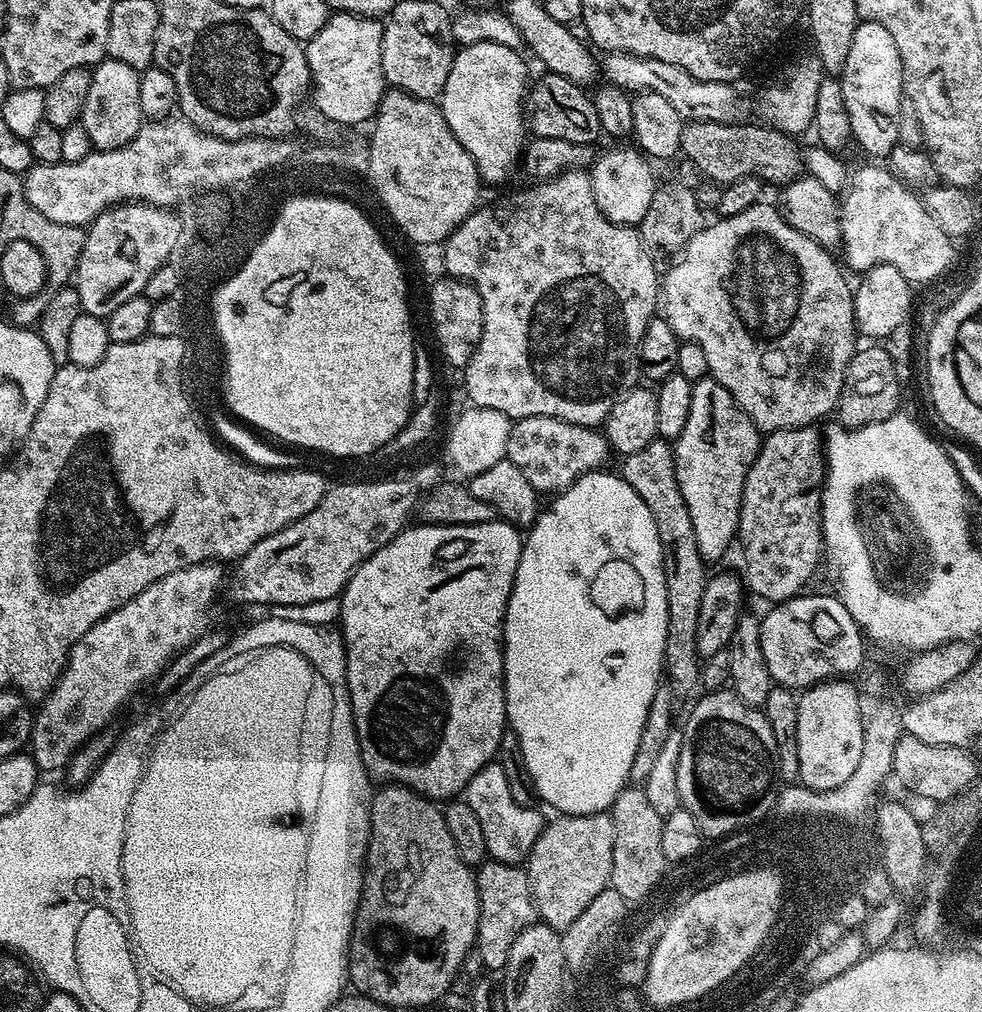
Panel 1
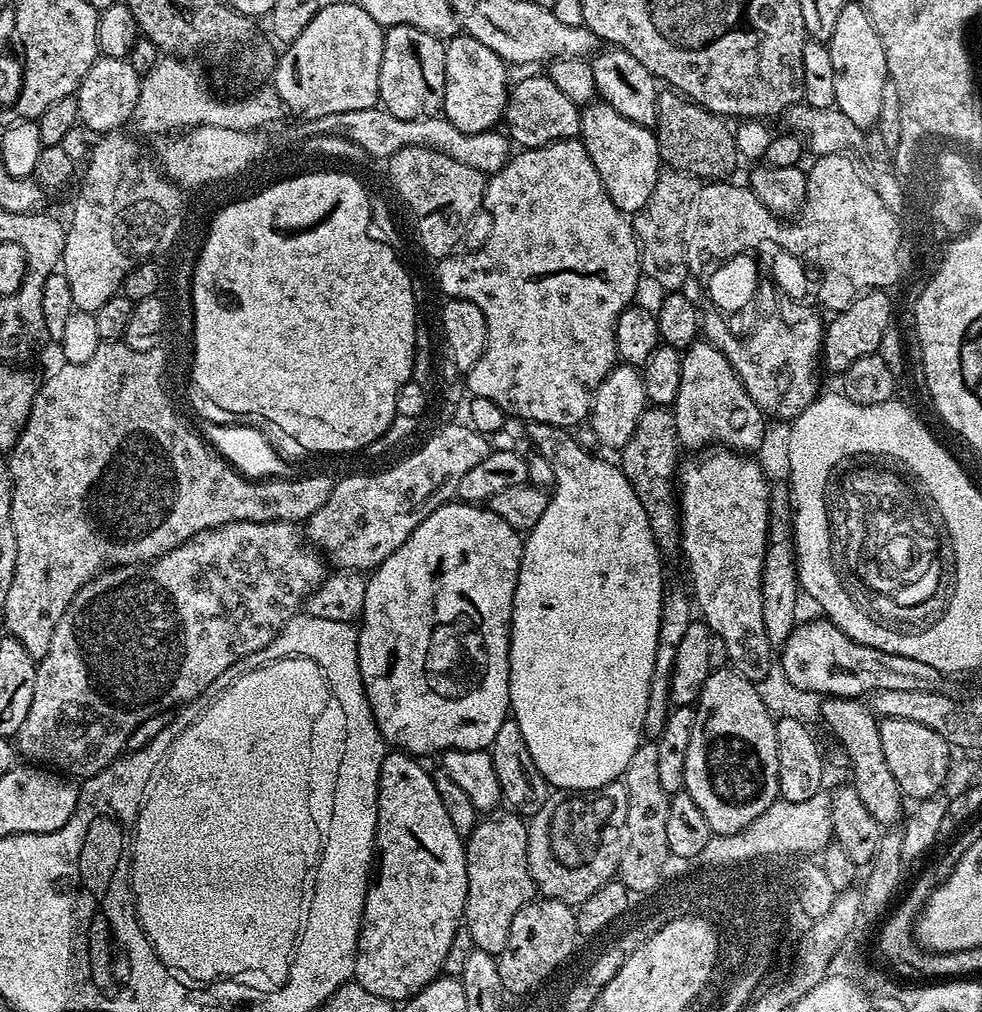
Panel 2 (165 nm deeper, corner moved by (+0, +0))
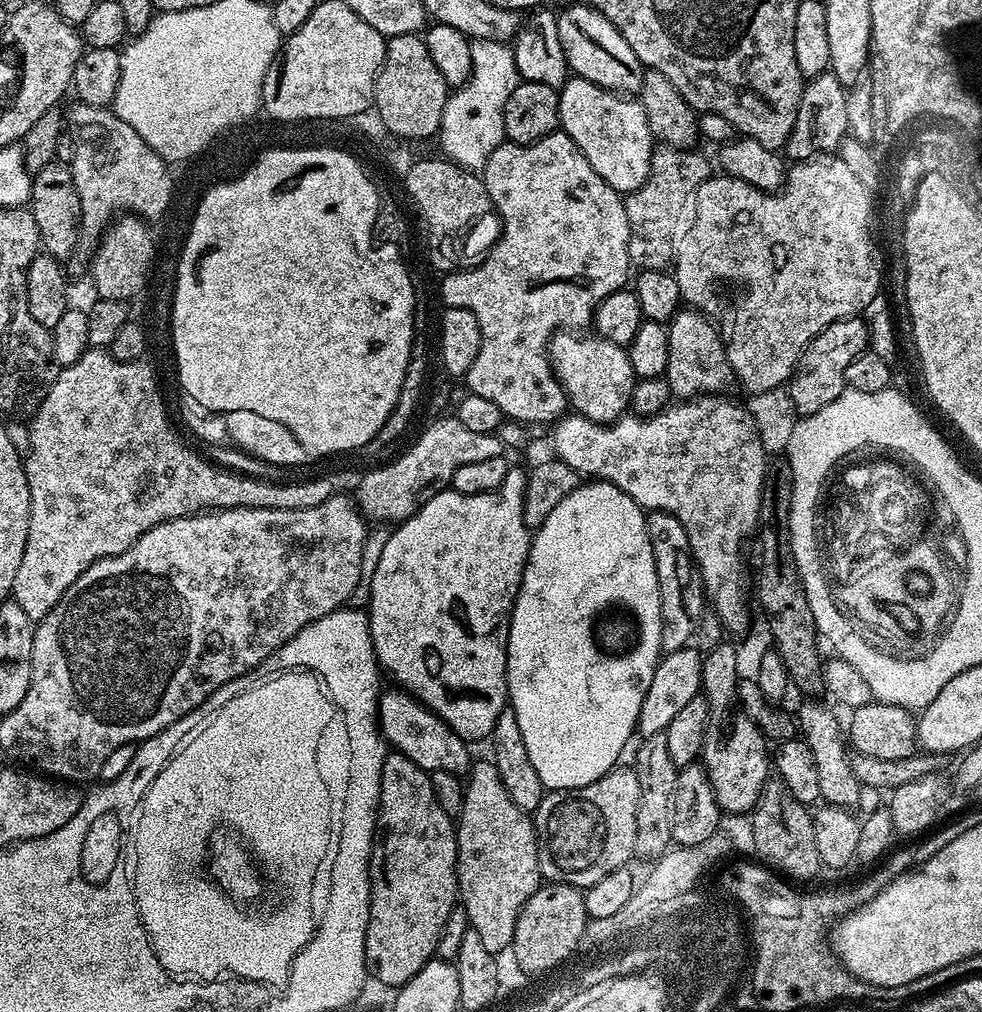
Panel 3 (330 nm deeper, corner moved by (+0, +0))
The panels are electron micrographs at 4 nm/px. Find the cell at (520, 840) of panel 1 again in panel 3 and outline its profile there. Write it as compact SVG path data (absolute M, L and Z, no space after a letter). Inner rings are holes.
M392 690L396 692L381 691L380 706L378 709L378 723L380 731L387 743L395 751L400 752L406 758L410 758L418 767L431 774L433 772L449 772L455 776L463 777L469 771L470 759L468 760L469 745L444 721L439 720L436 715L421 704L415 696L403 690Z

